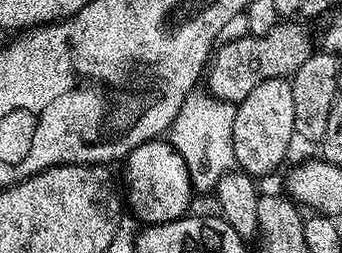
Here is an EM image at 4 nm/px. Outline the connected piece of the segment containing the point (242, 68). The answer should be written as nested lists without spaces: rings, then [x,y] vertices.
[[[281,21],[270,33],[246,34],[213,50],[206,64],[206,90],[222,103],[238,104],[262,81],[288,79],[314,53],[308,31],[296,21]]]

